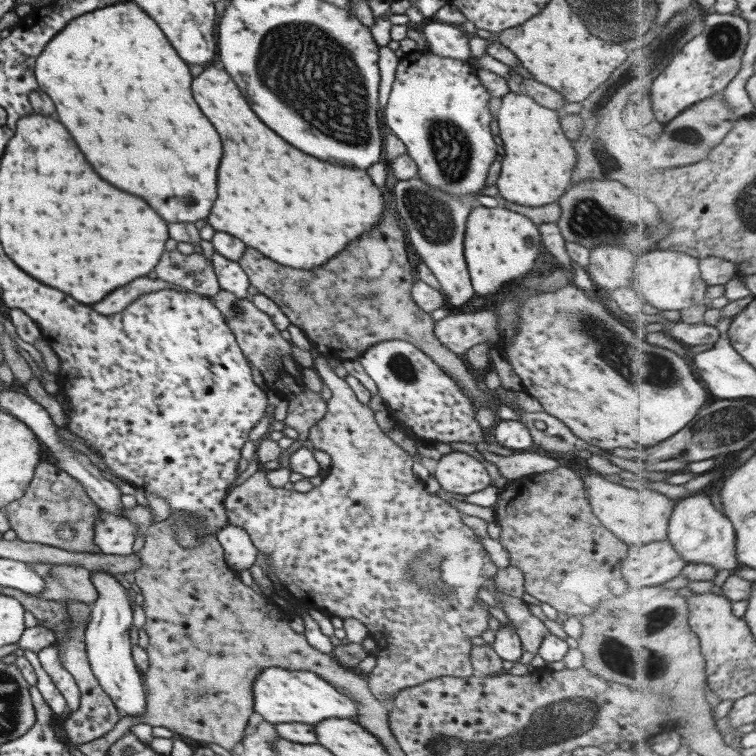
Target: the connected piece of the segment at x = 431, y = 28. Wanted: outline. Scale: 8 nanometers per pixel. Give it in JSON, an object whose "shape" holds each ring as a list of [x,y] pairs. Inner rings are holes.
{"shape":[[[430,19],[423,22],[421,34],[431,54],[466,62],[471,56],[468,46],[469,35],[453,24]]]}

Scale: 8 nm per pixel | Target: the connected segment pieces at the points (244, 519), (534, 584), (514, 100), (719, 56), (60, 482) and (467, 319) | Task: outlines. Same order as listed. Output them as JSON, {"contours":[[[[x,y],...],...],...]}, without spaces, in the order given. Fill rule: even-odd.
{"contours":[[[[318,354],[312,360],[312,368],[319,376],[322,384],[329,388],[331,397],[326,401],[327,410],[325,416],[309,429],[309,434],[307,435],[307,439],[311,441],[313,448],[325,451],[331,460],[330,467],[327,469],[325,477],[322,478],[321,484],[312,487],[311,491],[306,494],[271,487],[266,478],[266,471],[259,468],[247,480],[227,494],[224,499],[227,522],[231,526],[237,526],[237,528],[247,532],[247,536],[249,536],[249,540],[251,540],[256,550],[265,554],[265,564],[268,566],[267,573],[269,570],[275,572],[275,576],[281,581],[281,586],[292,596],[292,602],[295,605],[298,603],[311,605],[313,609],[325,612],[327,616],[336,616],[340,619],[356,618],[362,622],[369,632],[369,637],[374,640],[377,647],[374,654],[376,666],[370,669],[365,678],[371,694],[374,694],[378,701],[386,701],[395,691],[401,690],[403,687],[415,686],[432,678],[465,678],[472,673],[470,666],[471,640],[486,630],[487,619],[491,617],[483,609],[484,603],[477,598],[479,586],[483,586],[493,596],[493,599],[498,602],[498,605],[503,607],[506,617],[518,634],[522,650],[536,654],[545,634],[549,633],[544,624],[529,612],[529,607],[521,599],[503,595],[497,591],[493,584],[492,576],[498,568],[489,560],[482,543],[479,543],[472,529],[461,522],[460,512],[441,500],[441,498],[438,498],[436,494],[427,492],[424,483],[412,474],[412,457],[397,444],[393,443],[393,440],[384,435],[383,431],[377,427],[375,419],[373,419],[373,411],[356,399],[355,393],[349,388],[349,385],[333,373],[332,368],[327,365],[325,360],[325,357]]],[[[561,466],[549,474],[517,478],[499,491],[497,499],[493,514],[494,522],[501,529],[498,540],[507,551],[509,565],[519,568],[523,573],[525,593],[567,616],[577,616],[591,614],[599,602],[620,595],[624,590],[619,568],[628,546],[619,542],[597,521],[580,476],[575,475],[573,470]]],[[[507,91],[494,108],[499,138],[503,142],[501,174],[495,182],[499,196],[503,200],[515,202],[521,206],[545,206],[556,202],[565,192],[569,174],[574,169],[577,157],[572,141],[561,130],[560,113],[550,108],[539,106],[530,96],[523,92]],[[537,176],[537,178],[523,178]]],[[[711,10],[705,18],[705,30],[687,42],[683,50],[674,56],[669,66],[652,82],[649,91],[655,118],[664,126],[690,106],[722,94],[742,69],[743,54],[749,42],[749,22],[741,15],[718,14]]],[[[39,462],[33,468],[33,477],[23,495],[2,510],[9,523],[9,529],[15,533],[16,539],[22,542],[40,543],[75,553],[99,552],[98,546],[94,544],[95,520],[99,508],[87,497],[81,484],[55,464]],[[65,524],[73,530],[69,542],[59,540],[55,534],[57,528]]],[[[490,309],[446,315],[434,322],[433,334],[446,349],[456,355],[464,354],[482,342],[495,345],[501,338],[496,316]]]]}

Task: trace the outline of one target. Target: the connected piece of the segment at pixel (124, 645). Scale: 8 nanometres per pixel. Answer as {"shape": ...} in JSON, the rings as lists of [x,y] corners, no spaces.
{"shape":[[[91,571],[90,581],[97,592],[97,600],[92,603],[90,617],[86,622],[84,645],[88,663],[99,686],[107,693],[114,707],[127,716],[139,716],[144,711],[145,692],[141,672],[131,656],[129,628],[132,625],[133,610],[125,592],[128,586],[118,574],[107,571]]]}

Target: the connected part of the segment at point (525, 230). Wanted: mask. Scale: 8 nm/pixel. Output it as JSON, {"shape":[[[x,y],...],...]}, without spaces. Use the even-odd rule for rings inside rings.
{"shape":[[[475,208],[465,224],[463,256],[469,270],[469,280],[474,294],[490,302],[498,299],[499,292],[523,278],[535,264],[535,256],[541,250],[539,234],[535,226],[522,214],[513,214],[505,208]]]}

